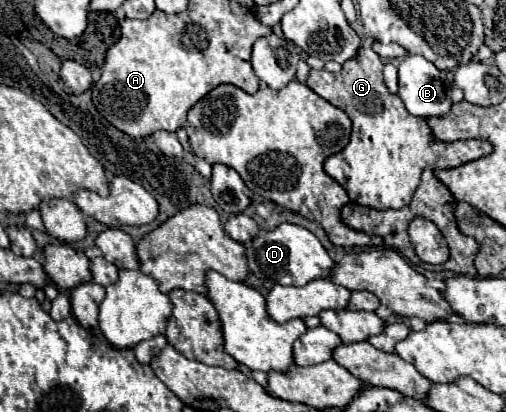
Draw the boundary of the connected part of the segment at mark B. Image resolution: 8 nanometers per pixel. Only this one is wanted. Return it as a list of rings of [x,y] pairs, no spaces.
[[[406,56],[398,66],[398,86],[400,86],[400,98],[406,106],[406,110],[412,116],[420,118],[432,118],[432,116],[446,116],[452,108],[450,100],[450,88],[446,74],[438,70],[432,62],[428,62],[422,56]]]

